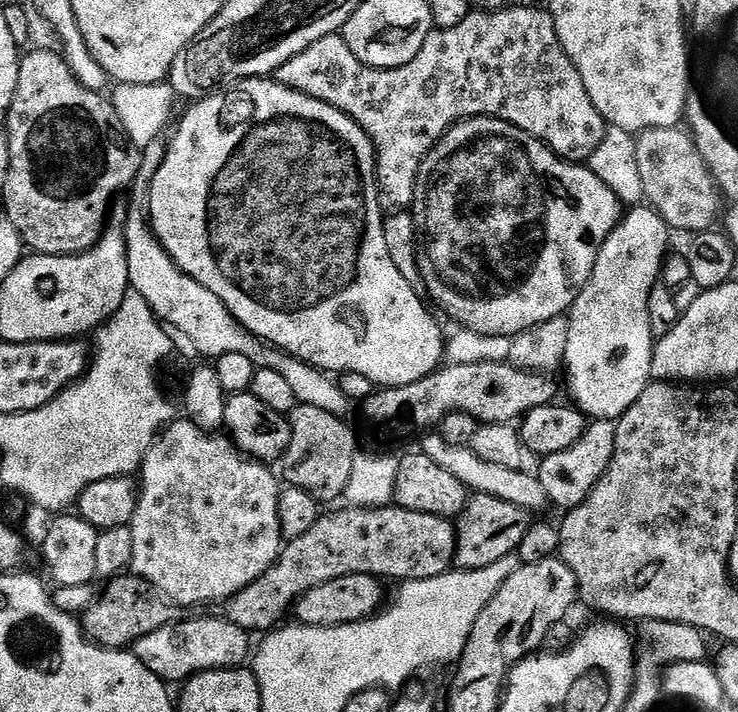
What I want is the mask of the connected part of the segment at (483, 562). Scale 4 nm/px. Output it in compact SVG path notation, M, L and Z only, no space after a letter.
M481 492L469 495L468 503L455 521L455 567L473 572L479 568L494 566L494 562L515 554L518 546L522 546L522 538L525 537L526 530L530 530L532 523L533 517L522 506L502 502L502 498L494 498Z

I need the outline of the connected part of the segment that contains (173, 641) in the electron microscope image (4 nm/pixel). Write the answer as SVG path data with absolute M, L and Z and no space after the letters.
M204 616L201 620L181 618L175 624L167 624L162 630L138 638L134 645L136 657L142 666L165 682L187 682L190 677L210 670L241 667L250 656L250 633L245 628L234 626L234 622L216 616Z

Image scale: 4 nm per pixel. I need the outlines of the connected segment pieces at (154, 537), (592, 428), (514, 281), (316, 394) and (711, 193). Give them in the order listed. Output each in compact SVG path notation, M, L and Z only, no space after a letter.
M176 418L164 429L163 432L157 436L156 441L150 446L150 450L146 454L146 458L140 464L140 471L138 473L138 495L136 497L136 513L131 522L131 530L134 534L134 554L132 555L132 563L130 565L130 572L133 576L140 576L152 587L157 588L160 595L167 598L171 603L177 606L183 606L185 609L192 608L195 604L216 604L219 605L221 602L230 599L234 594L238 594L242 590L246 590L246 586L250 586L258 578L262 578L262 574L266 574L266 570L270 570L270 566L274 566L274 562L278 557L280 557L280 550L282 547L282 537L280 535L280 523L278 522L278 498L280 497L280 489L282 487L281 481L278 479L276 481L276 476L271 472L269 465L267 463L254 460L251 456L245 456L241 453L240 449L232 443L231 439L224 434L209 434L202 431L197 424L193 424L191 420L187 418Z
M592 420L588 428L566 450L558 454L550 454L539 461L538 475L542 482L542 490L546 490L549 501L557 504L560 510L577 508L598 486L598 482L606 474L610 462L614 458L614 442L616 441L615 420Z
M475 116L473 120L462 120L455 124L439 140L434 152L437 157L448 157L438 161L433 172L430 170L431 167L421 168L414 205L416 242L420 245L418 266L424 279L423 287L428 288L429 294L444 307L446 315L453 316L460 323L461 329L470 332L513 337L519 332L525 332L527 328L533 328L542 322L550 322L550 318L564 316L586 286L594 270L594 262L598 258L600 247L620 222L622 205L614 190L610 190L610 186L606 186L606 182L602 182L602 178L595 176L592 169L583 163L561 160L541 140L535 140L530 134L518 130L518 126L505 120L496 120L493 116Z
M155 151L143 153L140 173L130 189L132 204L127 205L128 220L124 224L124 237L128 251L128 283L130 288L144 296L146 302L158 314L163 323L174 323L181 330L202 342L202 352L209 358L222 354L246 354L257 368L278 370L290 387L294 389L297 401L318 406L327 412L343 413L346 401L339 383L329 378L321 369L314 368L304 361L295 359L271 346L265 346L251 332L245 330L230 314L230 310L218 298L218 294L210 294L206 286L194 282L170 258L170 254L156 239L156 233L150 227L148 215L148 191L152 189L152 179L158 167L158 156Z
M677 126L639 133L635 141L645 201L668 223L669 229L676 231L677 228L687 234L715 229L722 216L722 193L691 135L683 127Z

